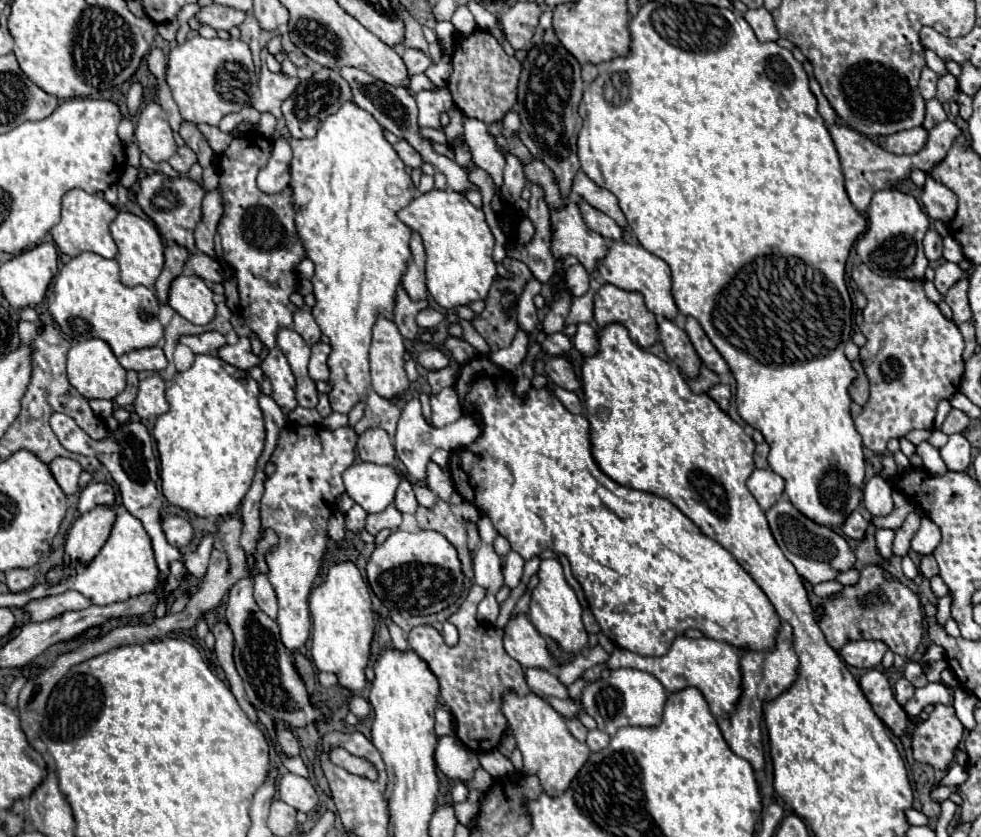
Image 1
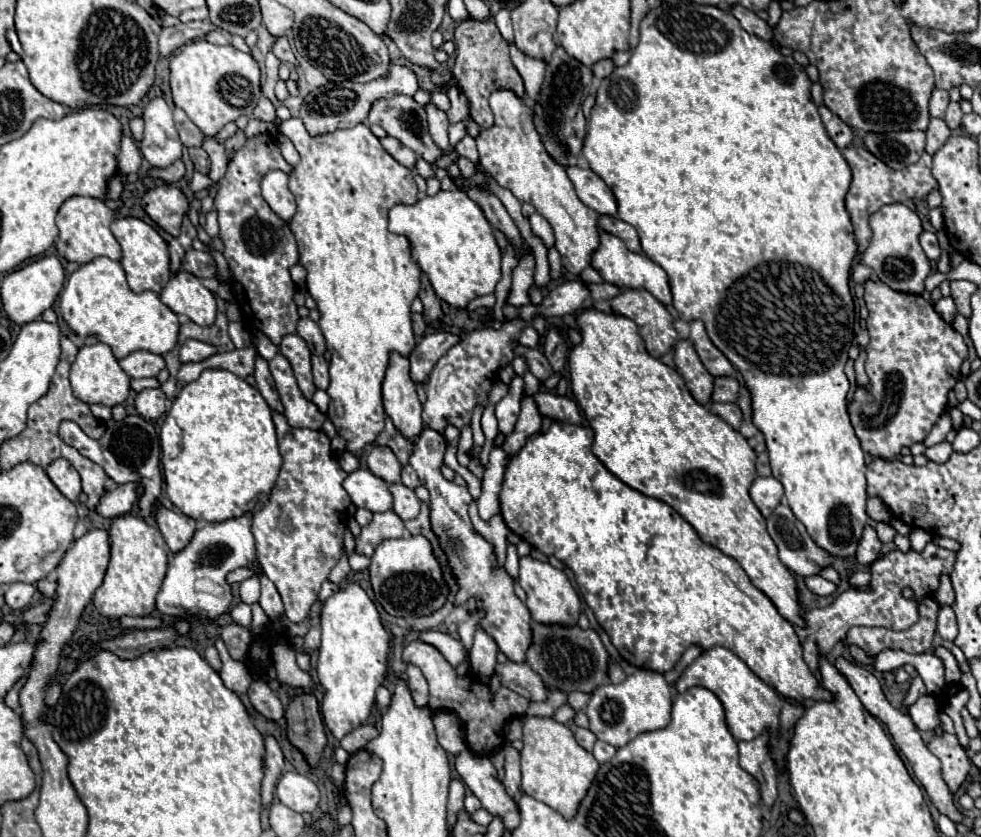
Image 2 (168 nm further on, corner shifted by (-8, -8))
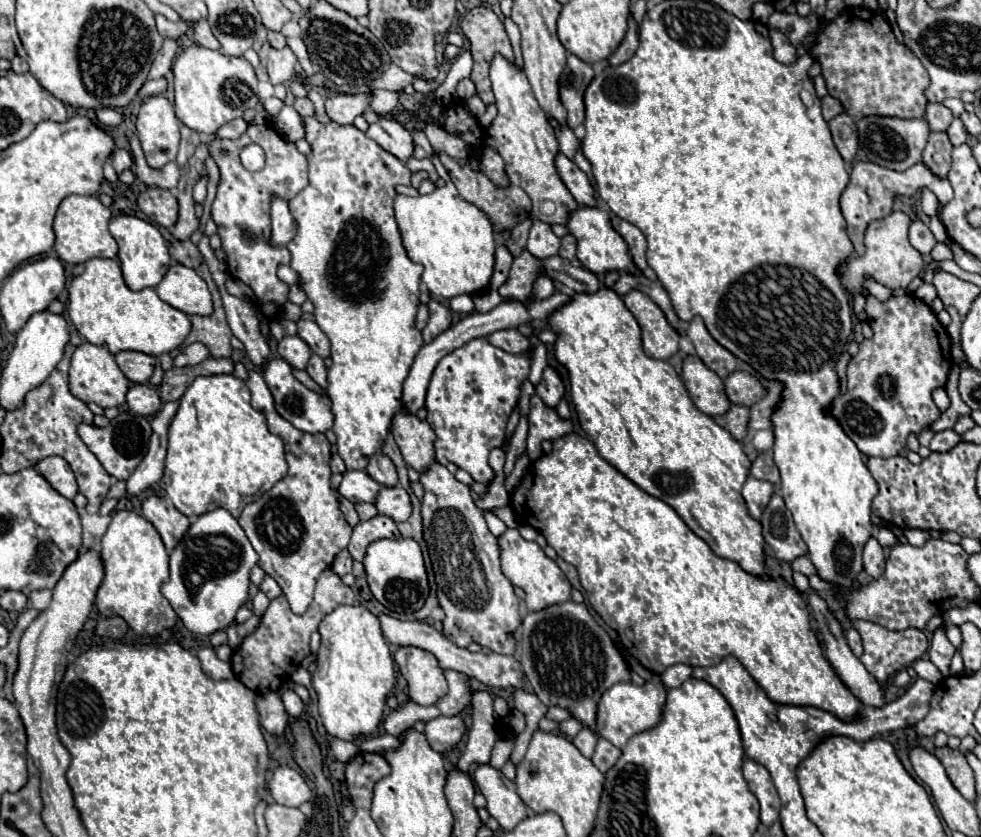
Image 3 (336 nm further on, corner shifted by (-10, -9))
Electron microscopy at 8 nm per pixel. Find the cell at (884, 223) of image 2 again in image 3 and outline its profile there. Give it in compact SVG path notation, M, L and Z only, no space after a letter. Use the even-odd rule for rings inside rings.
M892 212L890 216L874 220L868 226L864 234L864 246L866 246L864 256L850 256L844 264L838 266L840 280L846 292L860 288L866 278L872 278L892 290L906 288L910 280L916 278L924 270L920 252L912 248L912 244L908 242L908 226L910 226L910 218L904 212Z

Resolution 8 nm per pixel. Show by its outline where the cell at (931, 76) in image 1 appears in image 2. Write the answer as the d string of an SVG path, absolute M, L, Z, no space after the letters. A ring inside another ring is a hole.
M934 89L932 91L932 97L930 97L930 115L932 117L942 117L946 107L950 103L950 97L948 97L948 91L944 89Z

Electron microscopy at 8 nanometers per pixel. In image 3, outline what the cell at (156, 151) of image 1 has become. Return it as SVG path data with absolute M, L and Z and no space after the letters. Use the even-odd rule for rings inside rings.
M162 94L148 96L142 102L140 112L136 116L136 134L140 138L146 162L152 168L162 168L164 164L174 162L176 154L178 154L178 144L180 144L180 122L178 122L178 118L174 114L174 104Z

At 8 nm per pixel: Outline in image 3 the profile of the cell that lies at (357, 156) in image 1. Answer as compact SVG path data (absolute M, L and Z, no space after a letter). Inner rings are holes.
M304 118L304 124L306 140L312 146L312 154L308 154L310 182L288 202L298 224L298 232L288 244L292 254L290 266L298 272L298 284L314 304L316 324L332 342L334 364L328 370L326 394L332 400L332 430L338 438L338 454L346 462L346 470L364 470L370 456L382 448L392 418L402 408L402 384L414 356L422 348L422 334L414 328L422 266L408 258L392 208L396 198L394 186L410 184L412 172L356 126L340 126L338 122L320 124L316 118Z

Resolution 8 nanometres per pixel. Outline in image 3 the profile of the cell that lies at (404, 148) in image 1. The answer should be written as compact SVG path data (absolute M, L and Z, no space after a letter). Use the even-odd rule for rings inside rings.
M382 116L380 122L370 124L366 130L366 136L376 140L386 152L394 154L402 162L412 156L412 150L414 150L412 134L392 118Z

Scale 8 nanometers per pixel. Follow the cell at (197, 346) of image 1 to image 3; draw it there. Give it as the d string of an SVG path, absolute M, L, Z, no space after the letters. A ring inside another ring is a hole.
M194 342L190 346L186 346L176 358L174 358L174 366L194 366L200 364L202 360L206 360L210 356L208 348L200 342Z

